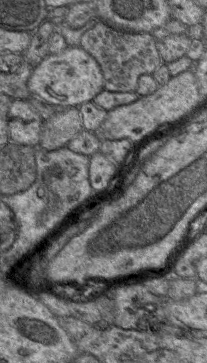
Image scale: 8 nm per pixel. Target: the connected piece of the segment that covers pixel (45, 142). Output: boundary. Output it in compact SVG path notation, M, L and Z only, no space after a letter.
M68 107L44 121L39 147L47 151L60 149L83 130L79 107Z

